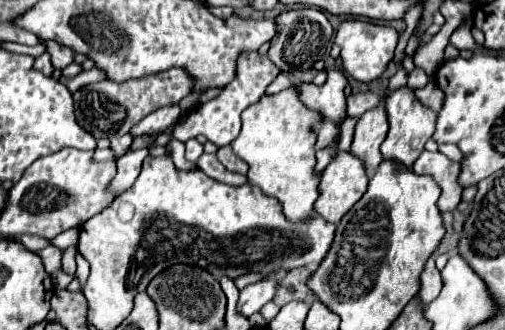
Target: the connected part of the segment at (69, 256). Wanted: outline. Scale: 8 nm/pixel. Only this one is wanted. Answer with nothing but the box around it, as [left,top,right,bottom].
[61,245,77,275]

